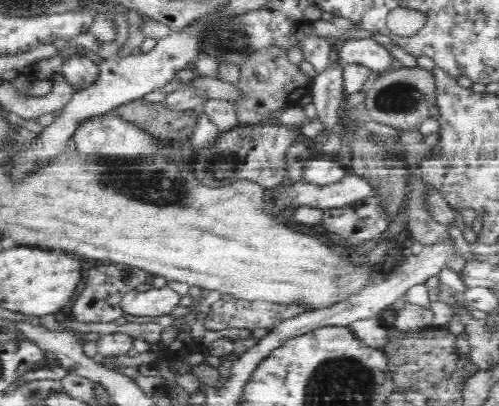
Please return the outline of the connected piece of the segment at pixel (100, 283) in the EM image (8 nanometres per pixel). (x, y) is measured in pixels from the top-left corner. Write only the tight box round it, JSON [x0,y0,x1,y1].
[71,263,149,323]

